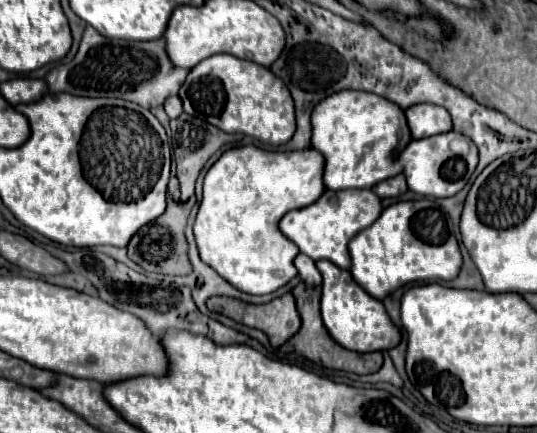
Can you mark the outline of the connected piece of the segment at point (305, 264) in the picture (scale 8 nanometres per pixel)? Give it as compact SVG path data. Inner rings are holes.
M297 255L295 257L295 267L297 267L297 271L299 271L299 277L301 277L301 281L309 287L317 287L317 285L321 285L321 273L317 271L317 267L315 267L315 263L307 257L307 255Z

